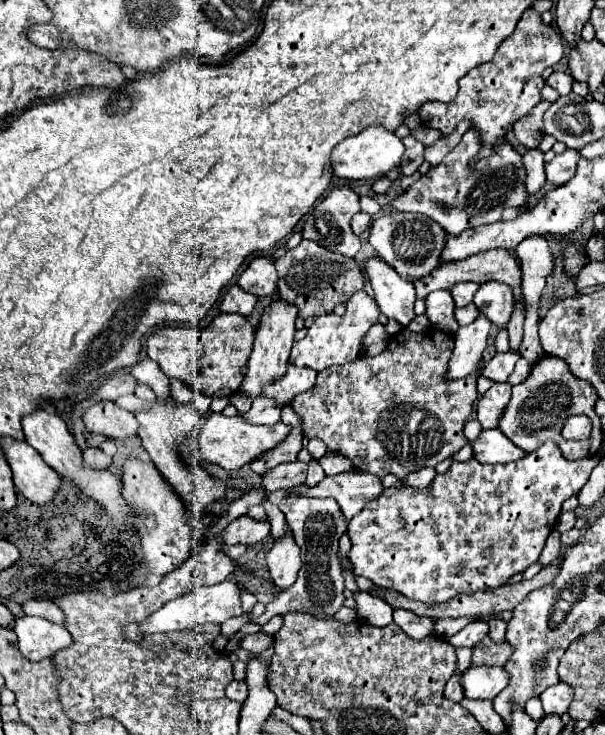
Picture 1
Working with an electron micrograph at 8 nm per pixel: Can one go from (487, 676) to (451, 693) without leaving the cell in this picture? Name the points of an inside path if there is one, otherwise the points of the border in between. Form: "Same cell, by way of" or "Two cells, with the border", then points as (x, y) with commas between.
Two cells, with the border (460, 674), (460, 682), (463, 686), (463, 691), (465, 692), (465, 698)

